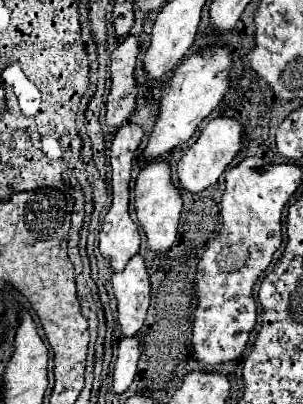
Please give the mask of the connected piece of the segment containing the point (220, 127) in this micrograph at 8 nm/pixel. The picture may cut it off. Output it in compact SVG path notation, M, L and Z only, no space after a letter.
M216 117L212 119L204 131L200 133L198 141L188 147L188 151L182 155L182 159L178 161L178 183L182 189L190 191L190 193L198 193L210 185L214 185L220 175L226 171L226 167L230 165L230 161L234 159L234 155L240 149L240 135L242 135L242 127L238 125L238 121L228 119L228 117Z

